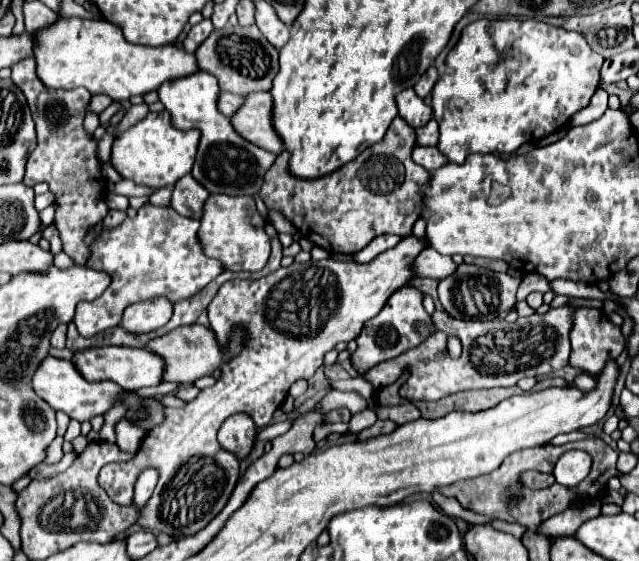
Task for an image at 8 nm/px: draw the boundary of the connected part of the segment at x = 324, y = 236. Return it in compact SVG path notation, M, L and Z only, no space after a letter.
M395 117L379 143L367 147L351 163L319 179L297 179L291 175L291 153L283 151L267 171L259 197L267 209L283 213L303 237L331 255L357 253L367 247L371 239L385 233L407 237L411 235L413 223L419 219L421 197L429 179L429 173L413 163L413 147L415 129L405 123L405 119Z

